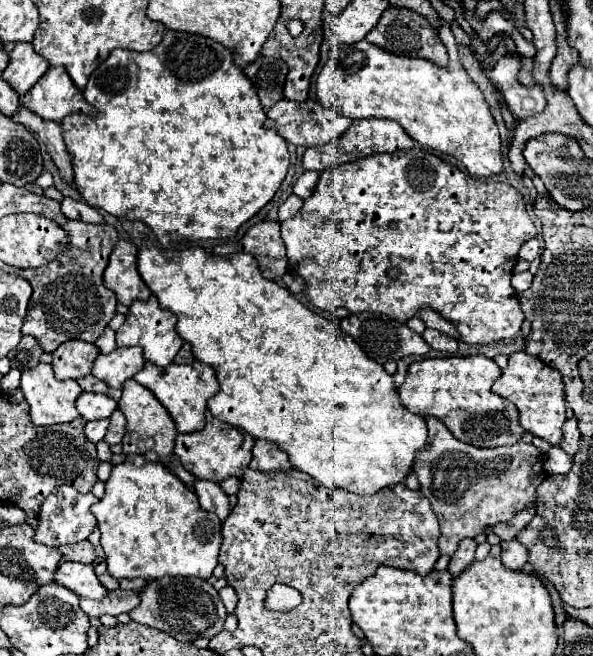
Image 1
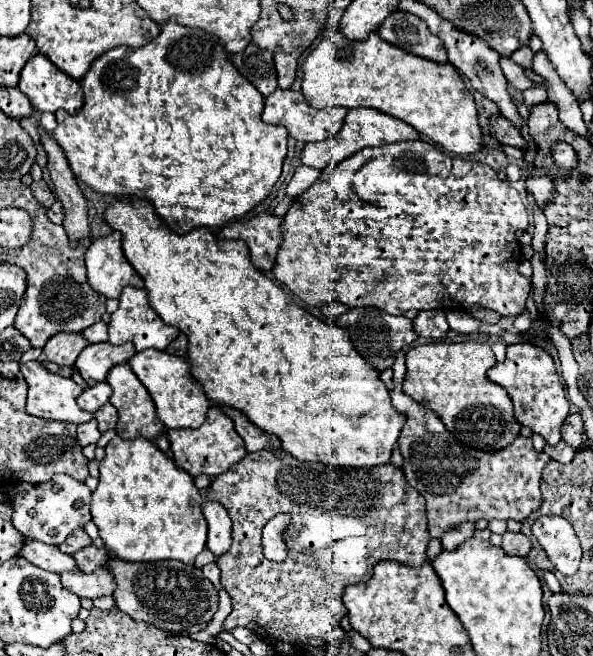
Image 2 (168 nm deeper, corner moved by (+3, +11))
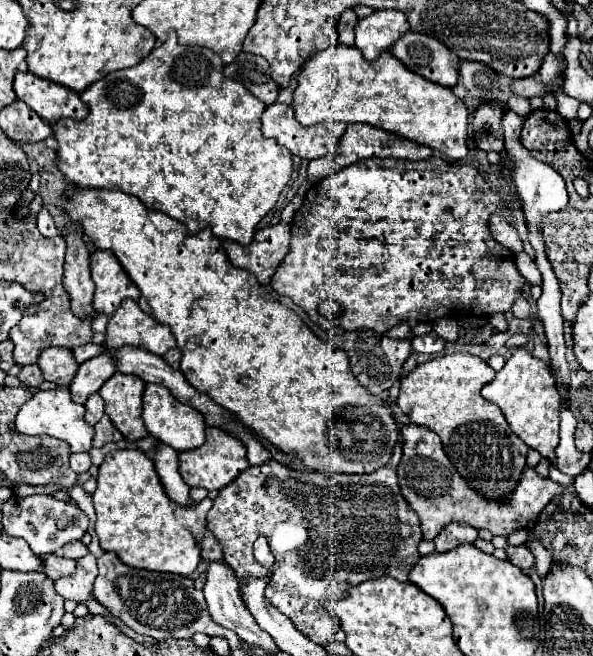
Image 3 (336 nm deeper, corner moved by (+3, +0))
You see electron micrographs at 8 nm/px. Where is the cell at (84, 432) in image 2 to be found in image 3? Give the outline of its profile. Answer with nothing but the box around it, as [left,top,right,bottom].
[70,451,92,473]

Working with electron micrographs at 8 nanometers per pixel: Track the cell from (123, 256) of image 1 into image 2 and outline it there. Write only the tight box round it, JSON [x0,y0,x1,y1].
[86,232,144,298]

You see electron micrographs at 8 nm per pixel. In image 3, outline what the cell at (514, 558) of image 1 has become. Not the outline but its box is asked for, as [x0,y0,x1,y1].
[506,545,534,569]

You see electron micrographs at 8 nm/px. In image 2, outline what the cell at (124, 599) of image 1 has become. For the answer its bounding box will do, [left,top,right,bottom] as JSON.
[60,568,116,598]

